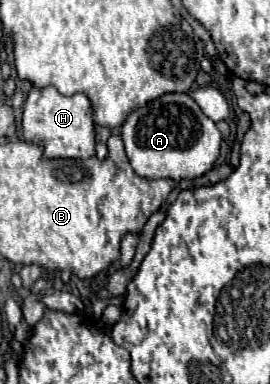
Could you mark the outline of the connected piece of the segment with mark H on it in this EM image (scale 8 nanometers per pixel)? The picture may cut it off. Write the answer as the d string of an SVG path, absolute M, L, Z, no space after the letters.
M54 86L32 88L22 114L22 132L26 142L44 148L44 158L88 158L94 156L96 136L90 100L84 94L62 96Z

